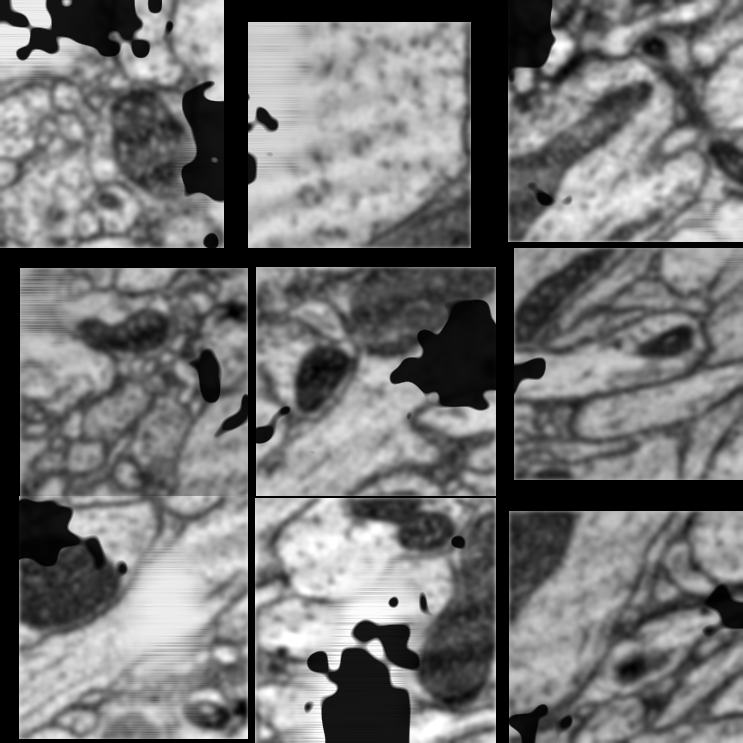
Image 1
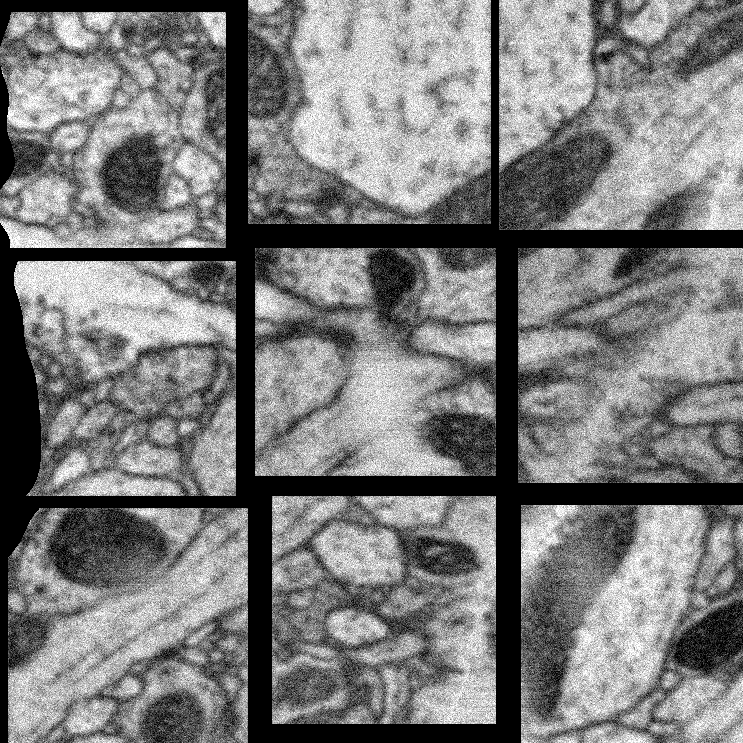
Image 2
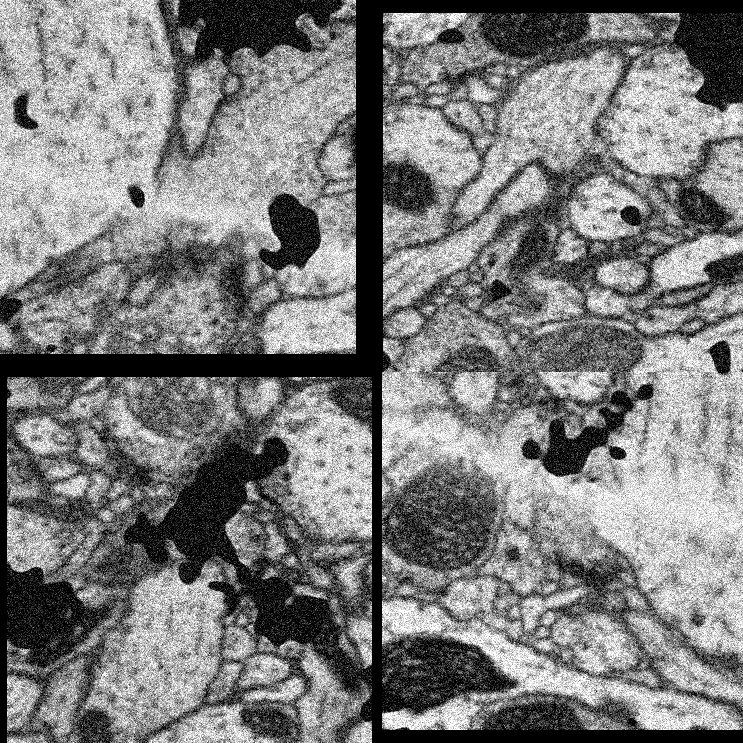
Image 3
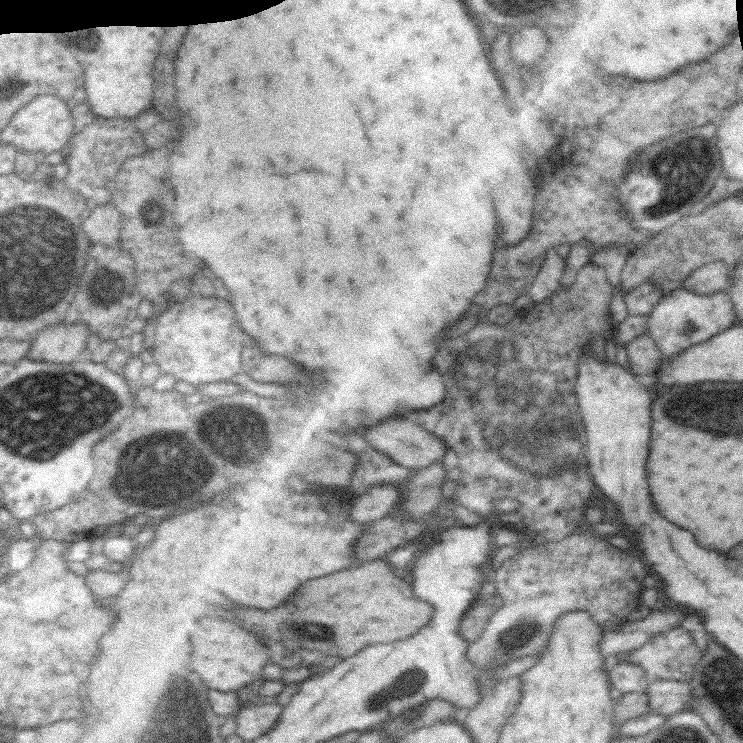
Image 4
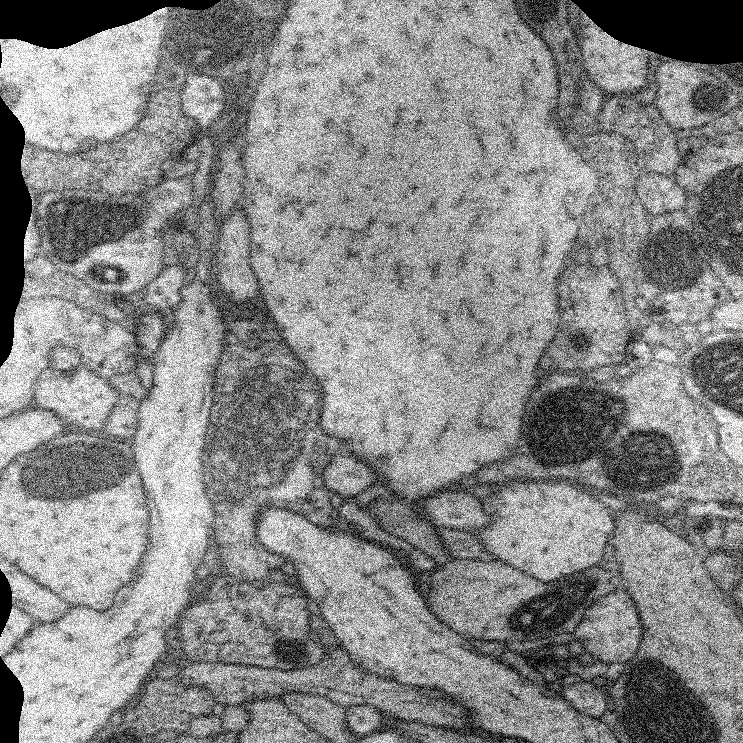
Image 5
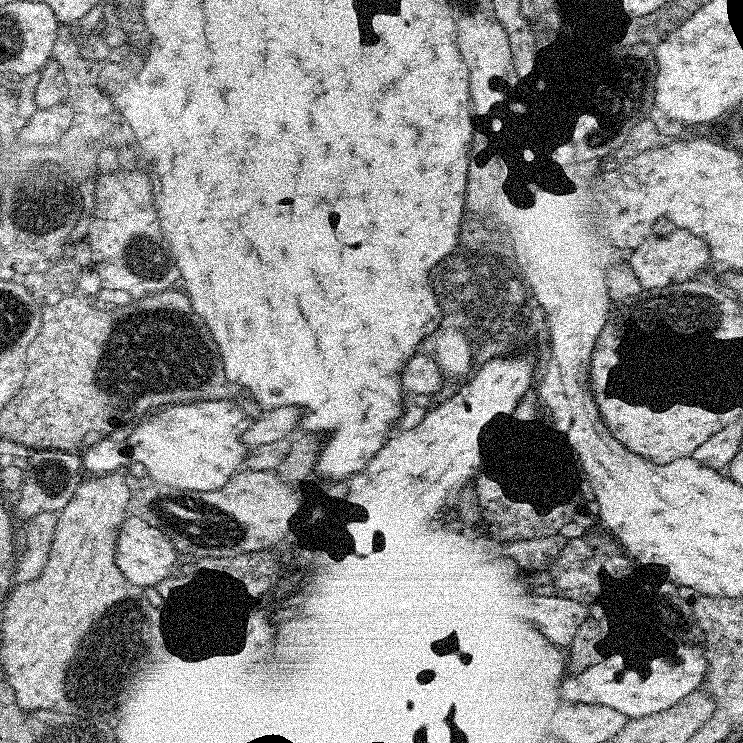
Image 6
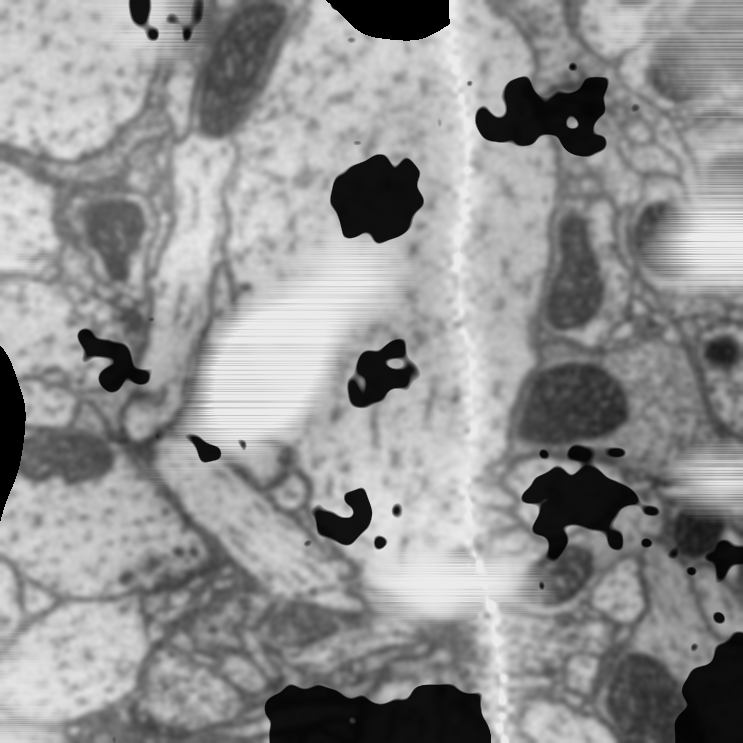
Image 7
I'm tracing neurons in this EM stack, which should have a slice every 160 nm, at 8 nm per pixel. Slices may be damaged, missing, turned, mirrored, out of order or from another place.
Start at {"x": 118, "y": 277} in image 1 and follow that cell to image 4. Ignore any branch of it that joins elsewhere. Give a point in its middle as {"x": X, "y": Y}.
{"x": 61, "y": 343}

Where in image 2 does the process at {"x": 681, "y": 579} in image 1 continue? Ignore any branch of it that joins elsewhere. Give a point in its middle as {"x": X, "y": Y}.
{"x": 690, "y": 447}

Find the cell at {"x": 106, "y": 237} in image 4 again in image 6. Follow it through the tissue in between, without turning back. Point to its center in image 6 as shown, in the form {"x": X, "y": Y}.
{"x": 48, "y": 126}

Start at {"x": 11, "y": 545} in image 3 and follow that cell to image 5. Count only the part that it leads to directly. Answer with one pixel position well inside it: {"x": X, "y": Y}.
{"x": 489, "y": 599}

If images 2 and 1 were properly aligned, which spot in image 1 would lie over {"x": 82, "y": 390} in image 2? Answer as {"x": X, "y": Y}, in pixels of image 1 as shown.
{"x": 40, "y": 446}

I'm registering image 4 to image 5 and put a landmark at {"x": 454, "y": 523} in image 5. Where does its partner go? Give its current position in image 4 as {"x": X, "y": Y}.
{"x": 350, "y": 522}

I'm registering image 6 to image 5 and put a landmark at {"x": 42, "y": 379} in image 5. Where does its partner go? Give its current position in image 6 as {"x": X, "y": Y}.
{"x": 687, "y": 232}

